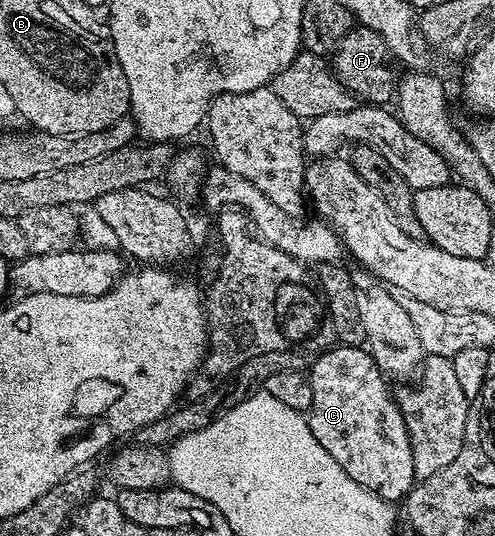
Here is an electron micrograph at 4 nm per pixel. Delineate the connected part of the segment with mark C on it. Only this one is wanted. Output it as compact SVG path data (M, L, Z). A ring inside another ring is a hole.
M361 345L344 346L330 346L318 354L321 355L318 359L312 360L308 372L311 381L311 405L307 412L309 428L315 441L319 441L319 445L323 445L323 449L327 449L327 453L339 461L351 481L363 485L368 491L374 491L381 499L404 500L417 479L405 418L397 405L394 392L389 392L390 384L386 375L381 372L372 354Z

